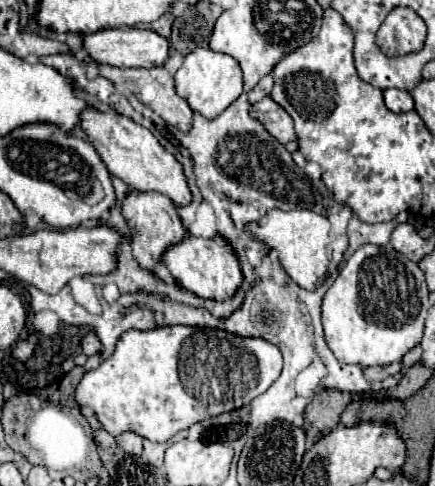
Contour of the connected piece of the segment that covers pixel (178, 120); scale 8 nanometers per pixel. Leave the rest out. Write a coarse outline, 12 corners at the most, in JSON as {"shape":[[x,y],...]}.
{"shape":[[98,64],[112,84],[134,82],[134,96],[168,124],[190,130],[192,108],[176,94],[174,76],[158,68]]}

